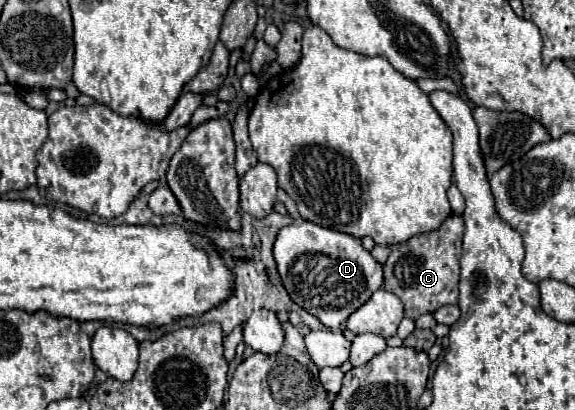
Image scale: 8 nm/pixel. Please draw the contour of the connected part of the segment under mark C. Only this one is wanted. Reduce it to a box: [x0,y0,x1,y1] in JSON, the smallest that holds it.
[383,214,463,320]

